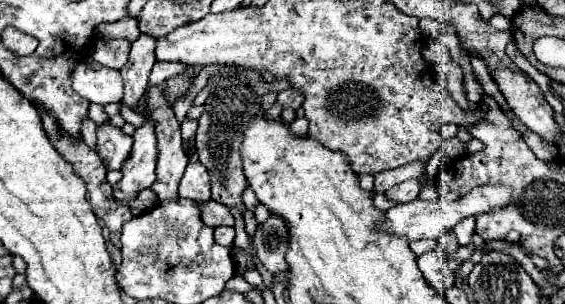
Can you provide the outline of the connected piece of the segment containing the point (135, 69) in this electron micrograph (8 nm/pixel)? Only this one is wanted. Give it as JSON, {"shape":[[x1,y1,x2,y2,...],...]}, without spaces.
{"shape":[[140,34,140,38,132,44,128,64,120,70,122,78,124,78,122,102,126,106,130,106,132,110,138,108,138,102,148,88,148,76,150,76,150,70,156,62,154,46,156,46,156,40,152,36]]}

